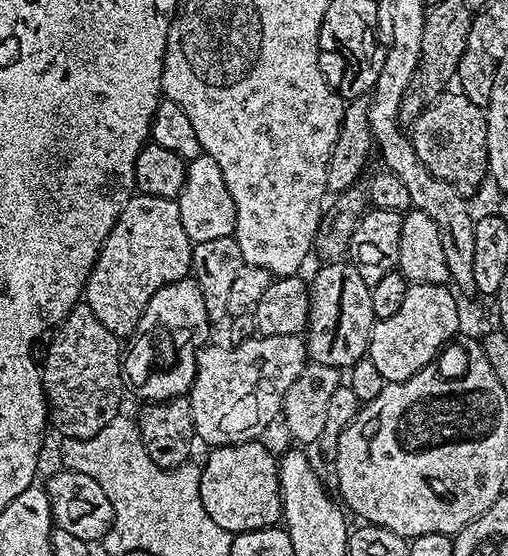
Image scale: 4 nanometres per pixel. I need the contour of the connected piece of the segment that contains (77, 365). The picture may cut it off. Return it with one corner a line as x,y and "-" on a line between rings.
79,301
66,314
49,339
46,356
40,359
49,426
53,430
55,427
63,440
96,437
123,410
123,344
100,325
96,313
92,313
85,301

